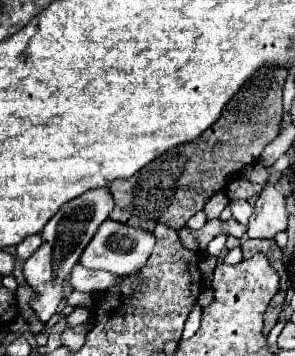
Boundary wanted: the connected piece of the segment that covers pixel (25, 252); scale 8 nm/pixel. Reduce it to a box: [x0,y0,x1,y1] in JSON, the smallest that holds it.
[18,234,40,260]

